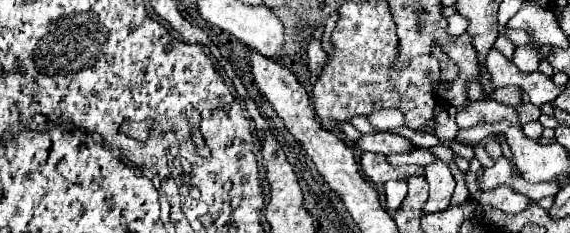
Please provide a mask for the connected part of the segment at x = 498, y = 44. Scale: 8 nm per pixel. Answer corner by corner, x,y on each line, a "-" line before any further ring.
500,34
498,36
494,46
507,59
512,60
515,46
507,39
504,34

